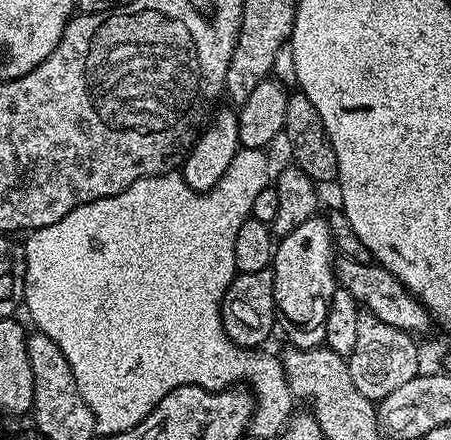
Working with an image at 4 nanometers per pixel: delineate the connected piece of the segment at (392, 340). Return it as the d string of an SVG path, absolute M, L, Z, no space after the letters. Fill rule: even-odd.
M360 312L356 334L356 347L352 347L348 364L352 383L356 383L356 391L364 395L372 402L383 401L392 391L404 387L408 379L419 376L418 347L414 343L415 338L405 333L402 329L388 327L376 315Z

